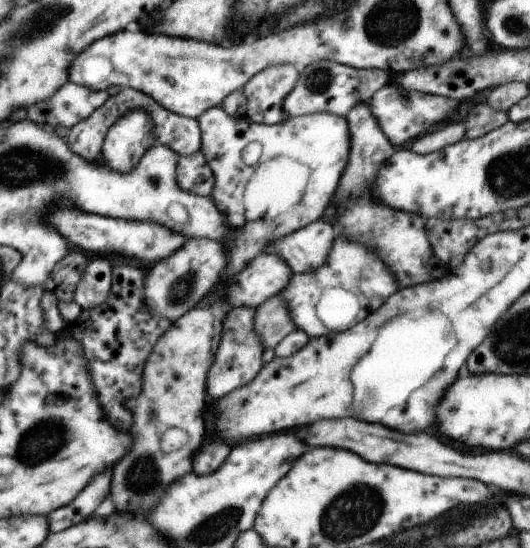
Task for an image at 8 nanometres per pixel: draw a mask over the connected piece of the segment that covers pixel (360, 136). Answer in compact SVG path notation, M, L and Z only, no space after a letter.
M360 103L346 115L346 120L350 125L349 159L332 198L332 205L336 206L334 226L338 234L349 240L357 239L356 243L364 244L366 248L373 247L377 255L381 255L381 259L385 259L385 263L393 267L393 275L397 275L397 283L401 283L401 287L413 287L417 283L443 277L435 275L443 271L443 263L435 259L431 251L431 245L425 237L423 219L415 213L393 211L381 202L373 203L373 193L369 191L369 185L396 149L392 140L381 129L371 103Z

